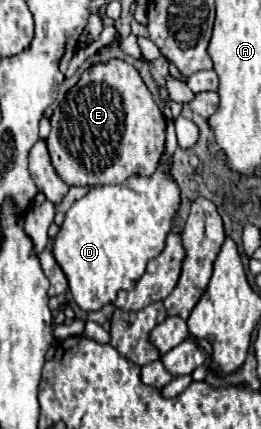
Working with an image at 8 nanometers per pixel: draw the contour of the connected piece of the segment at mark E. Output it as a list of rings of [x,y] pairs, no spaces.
[[[112,59],[106,65],[90,67],[76,83],[76,87],[68,91],[66,99],[54,109],[50,123],[52,123],[52,131],[50,131],[50,137],[46,139],[48,153],[56,173],[70,187],[72,185],[80,185],[80,187],[120,185],[134,173],[152,175],[164,151],[166,119],[160,113],[158,105],[154,103],[146,85],[142,83],[138,71],[120,59]]]

